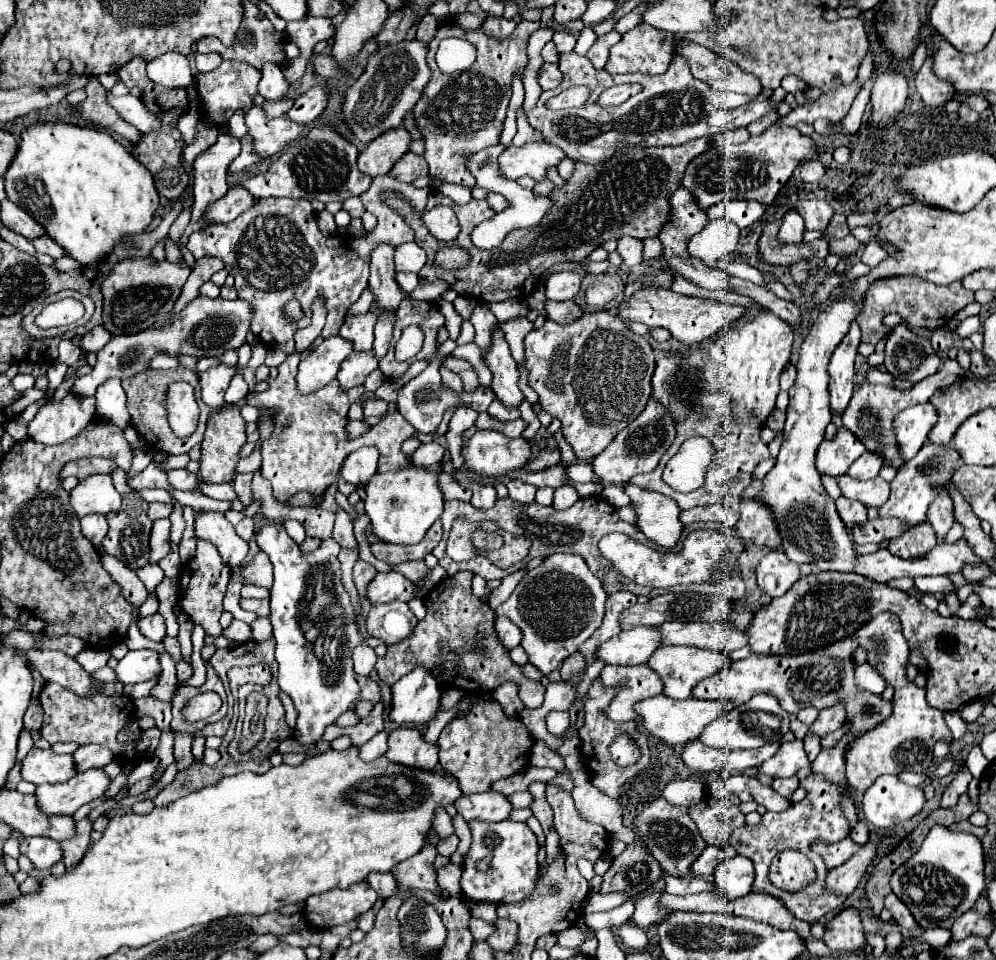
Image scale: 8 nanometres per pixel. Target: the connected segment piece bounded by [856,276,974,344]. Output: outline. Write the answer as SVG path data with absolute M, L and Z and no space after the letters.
M916 276L886 278L886 280L878 280L870 286L870 290L866 292L866 300L864 300L864 310L856 318L856 322L862 330L862 342L876 344L878 340L884 338L886 328L882 326L882 318L890 312L898 312L916 328L936 330L936 328L946 326L950 322L950 318L970 302L974 302L974 294L964 290L960 282L940 286L930 284Z

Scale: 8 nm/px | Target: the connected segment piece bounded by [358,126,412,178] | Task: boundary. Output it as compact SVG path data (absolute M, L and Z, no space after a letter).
M402 126L380 134L380 138L368 142L358 154L358 168L372 178L388 174L398 158L408 152L410 140L410 134Z

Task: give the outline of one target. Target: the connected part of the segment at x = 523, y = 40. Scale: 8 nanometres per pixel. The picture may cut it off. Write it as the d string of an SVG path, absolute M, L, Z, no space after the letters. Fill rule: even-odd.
M522 20L512 32L512 36L502 42L488 38L482 32L482 28L476 32L464 32L454 24L444 24L438 28L434 40L428 46L428 68L432 70L432 78L422 92L420 102L414 106L414 116L418 122L420 134L426 138L424 157L432 176L438 176L446 182L462 184L466 188L474 188L474 178L464 172L464 156L500 142L502 126L506 120L506 108L512 96L512 88L510 88L512 76L526 68L528 38L538 28L540 28L540 22ZM450 36L472 42L476 46L478 56L476 56L476 62L466 72L448 76L438 70L434 54L438 50L440 40Z

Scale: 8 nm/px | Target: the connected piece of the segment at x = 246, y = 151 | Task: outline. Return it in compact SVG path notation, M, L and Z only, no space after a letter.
M244 136L240 142L242 142L242 152L240 152L240 156L234 162L230 162L228 174L236 174L236 172L244 170L246 166L256 164L260 160L260 156L254 154L254 150L252 150L252 138L250 136Z

